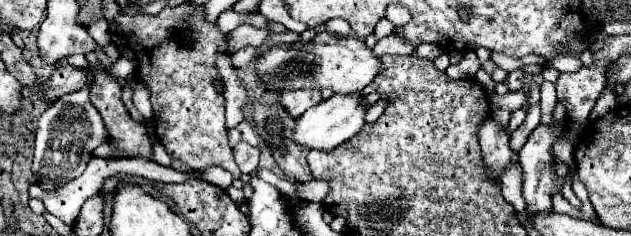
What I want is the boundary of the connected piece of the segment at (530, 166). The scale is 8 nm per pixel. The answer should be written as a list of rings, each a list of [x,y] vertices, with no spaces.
[[[564,122],[552,124],[552,126],[538,126],[526,140],[526,144],[522,146],[522,150],[518,152],[518,162],[522,166],[522,196],[526,200],[526,214],[528,216],[538,216],[542,212],[552,212],[552,194],[558,190],[558,178],[554,174],[552,168],[552,144],[556,140],[556,130],[568,132],[568,128],[564,128]]]

